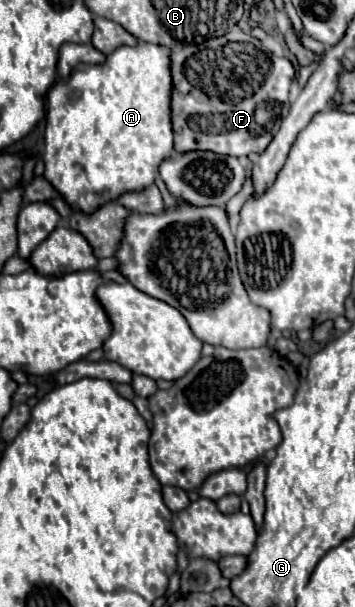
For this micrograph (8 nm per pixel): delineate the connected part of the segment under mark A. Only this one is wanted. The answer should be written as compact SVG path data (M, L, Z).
M148 42L136 46L120 46L106 56L102 66L78 66L66 82L56 82L48 94L46 114L46 146L44 146L44 176L66 198L68 204L80 210L94 210L104 202L116 200L128 190L142 190L154 184L156 170L162 158L174 152L172 130L172 72L170 48Z

